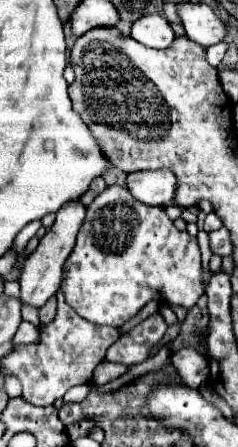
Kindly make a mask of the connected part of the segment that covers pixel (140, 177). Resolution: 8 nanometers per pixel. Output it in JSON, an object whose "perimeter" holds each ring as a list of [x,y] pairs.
{"perimeter":[[[149,170],[127,174],[127,190],[135,200],[149,206],[167,206],[173,200],[175,176],[169,170]]]}

